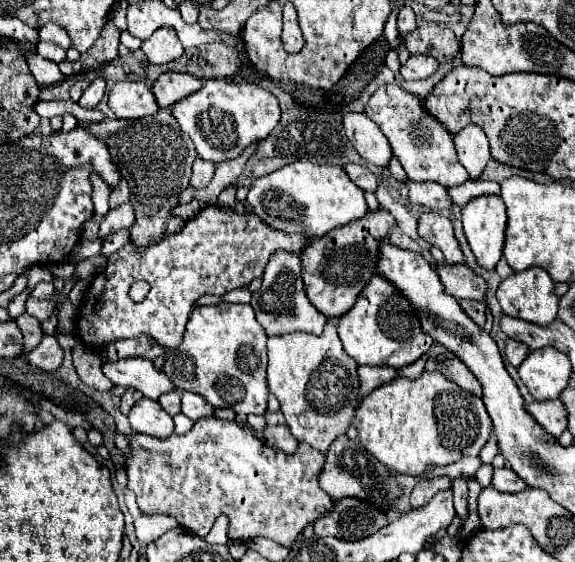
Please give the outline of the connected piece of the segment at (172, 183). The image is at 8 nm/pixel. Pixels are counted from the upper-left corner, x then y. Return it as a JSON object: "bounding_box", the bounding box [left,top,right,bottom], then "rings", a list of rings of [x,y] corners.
{"bounding_box":[77,108,197,248],"rings":[[[159,108],[157,114],[137,120],[103,118],[101,122],[77,122],[77,126],[93,132],[93,136],[109,148],[113,164],[117,164],[119,174],[129,182],[131,204],[135,208],[131,240],[137,248],[153,244],[157,238],[163,238],[165,232],[177,232],[185,224],[185,220],[171,214],[171,210],[179,204],[179,194],[189,186],[191,164],[197,152],[189,136],[181,132],[169,108]]]}

